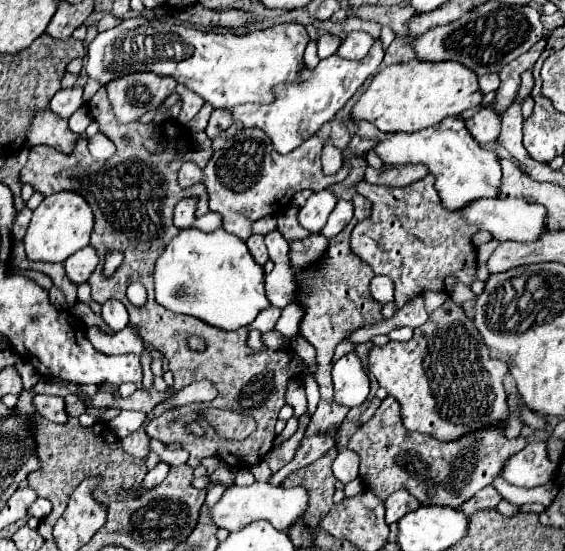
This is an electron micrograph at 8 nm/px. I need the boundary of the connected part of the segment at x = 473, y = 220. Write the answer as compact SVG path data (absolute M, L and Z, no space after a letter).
M477 199L471 201L469 205L465 205L465 209L457 211L465 223L469 225L477 225L483 231L489 231L495 239L507 241L535 241L539 237L539 233L545 229L543 221L545 221L545 209L541 209L541 205L531 205L525 199Z

